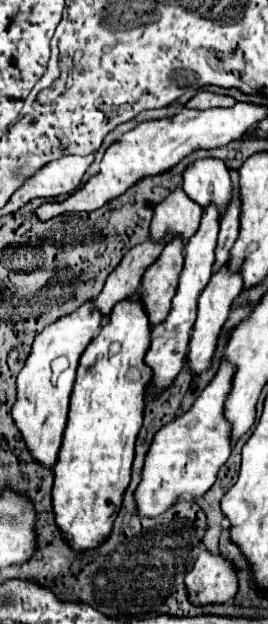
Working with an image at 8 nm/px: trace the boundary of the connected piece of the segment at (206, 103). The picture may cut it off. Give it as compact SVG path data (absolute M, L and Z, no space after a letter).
M199 91L185 107L189 107L189 109L211 109L211 107L233 107L233 105L235 105L235 99L229 95Z

